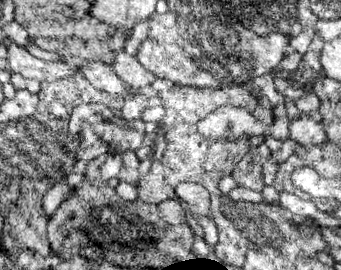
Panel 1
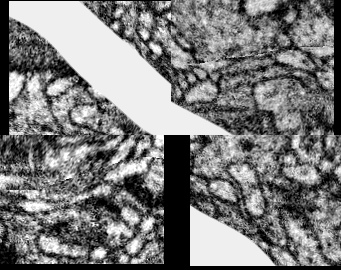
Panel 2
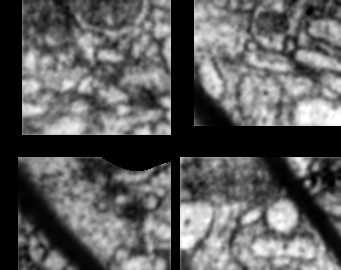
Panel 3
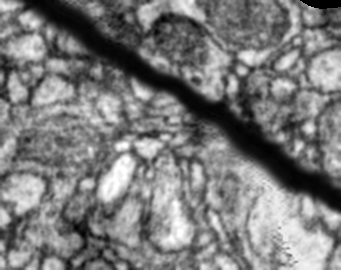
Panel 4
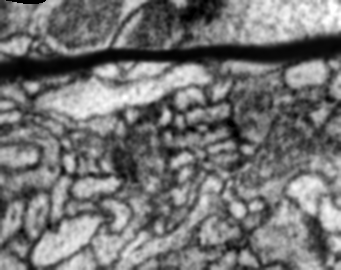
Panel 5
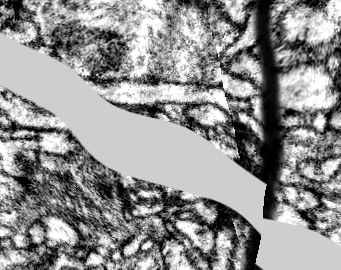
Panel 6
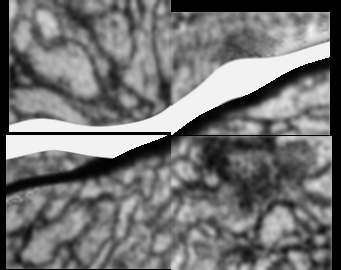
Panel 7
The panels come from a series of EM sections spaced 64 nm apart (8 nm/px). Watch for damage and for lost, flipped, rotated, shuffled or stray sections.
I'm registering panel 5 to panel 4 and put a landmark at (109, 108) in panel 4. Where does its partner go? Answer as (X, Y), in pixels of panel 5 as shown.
(258, 99)

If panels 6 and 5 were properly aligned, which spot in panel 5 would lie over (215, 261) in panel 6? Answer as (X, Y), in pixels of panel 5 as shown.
(163, 213)

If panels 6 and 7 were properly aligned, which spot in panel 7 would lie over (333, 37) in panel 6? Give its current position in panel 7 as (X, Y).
(33, 65)

